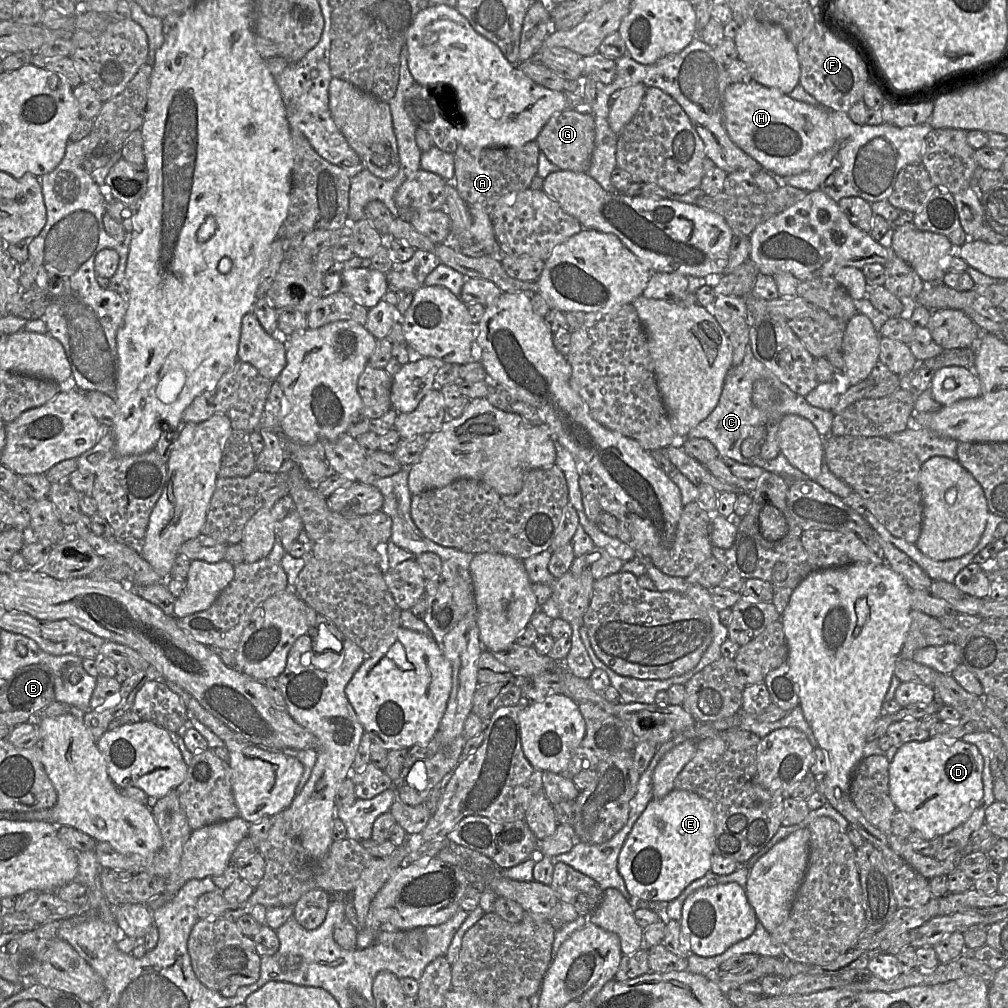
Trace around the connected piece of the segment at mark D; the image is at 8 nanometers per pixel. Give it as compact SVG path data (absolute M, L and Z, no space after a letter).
M930 737L901 746L889 765L889 793L914 831L931 840L948 834L973 814L983 799L984 759L973 744L952 737Z

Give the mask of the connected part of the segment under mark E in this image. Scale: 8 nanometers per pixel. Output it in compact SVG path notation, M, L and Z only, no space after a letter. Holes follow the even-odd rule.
M673 789L669 794L667 794L661 799L652 798L643 813L633 825L633 828L628 834L627 839L625 840L625 843L623 844L623 847L618 856L618 872L622 876L628 892L633 897L638 897L653 902L669 903L676 899L687 886L689 886L695 880L704 877L711 870L711 857L713 854L714 833L715 822L713 809L711 803L707 799L697 795L696 793L678 789ZM658 822L664 823L663 829L660 829L658 827Z

